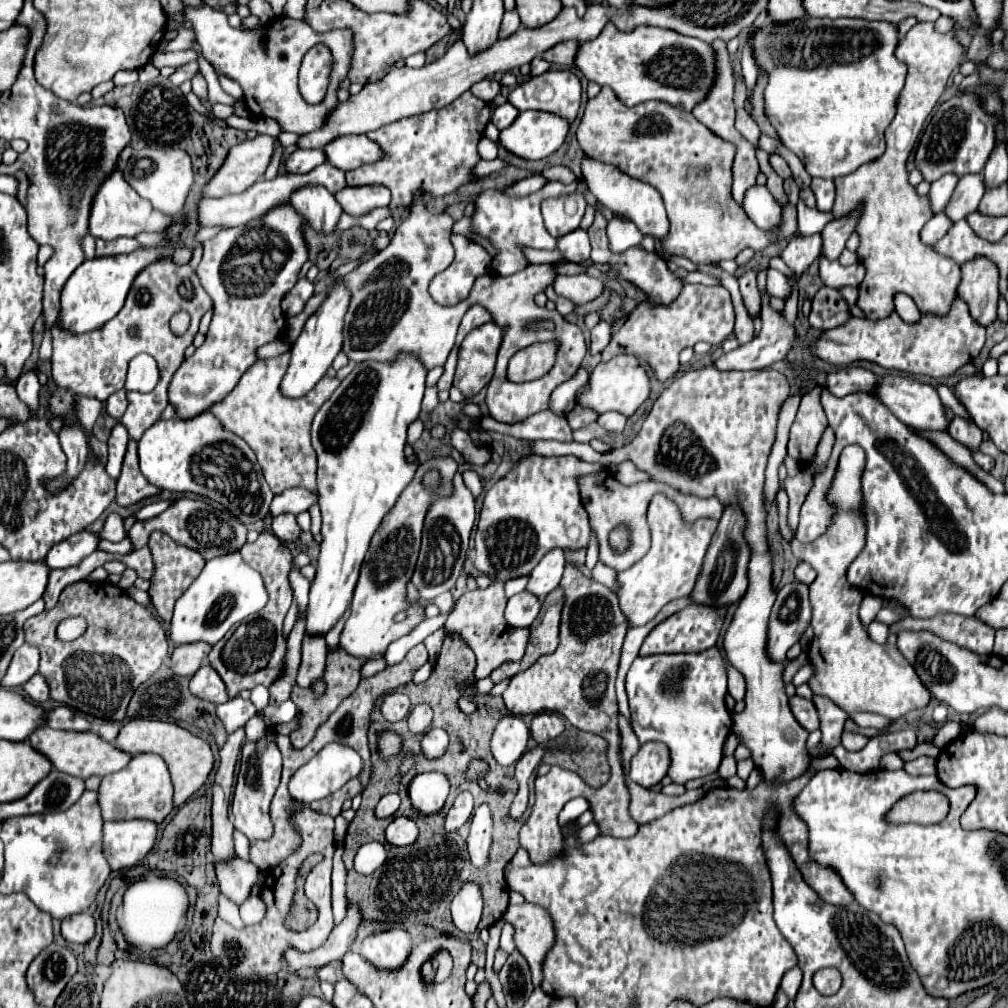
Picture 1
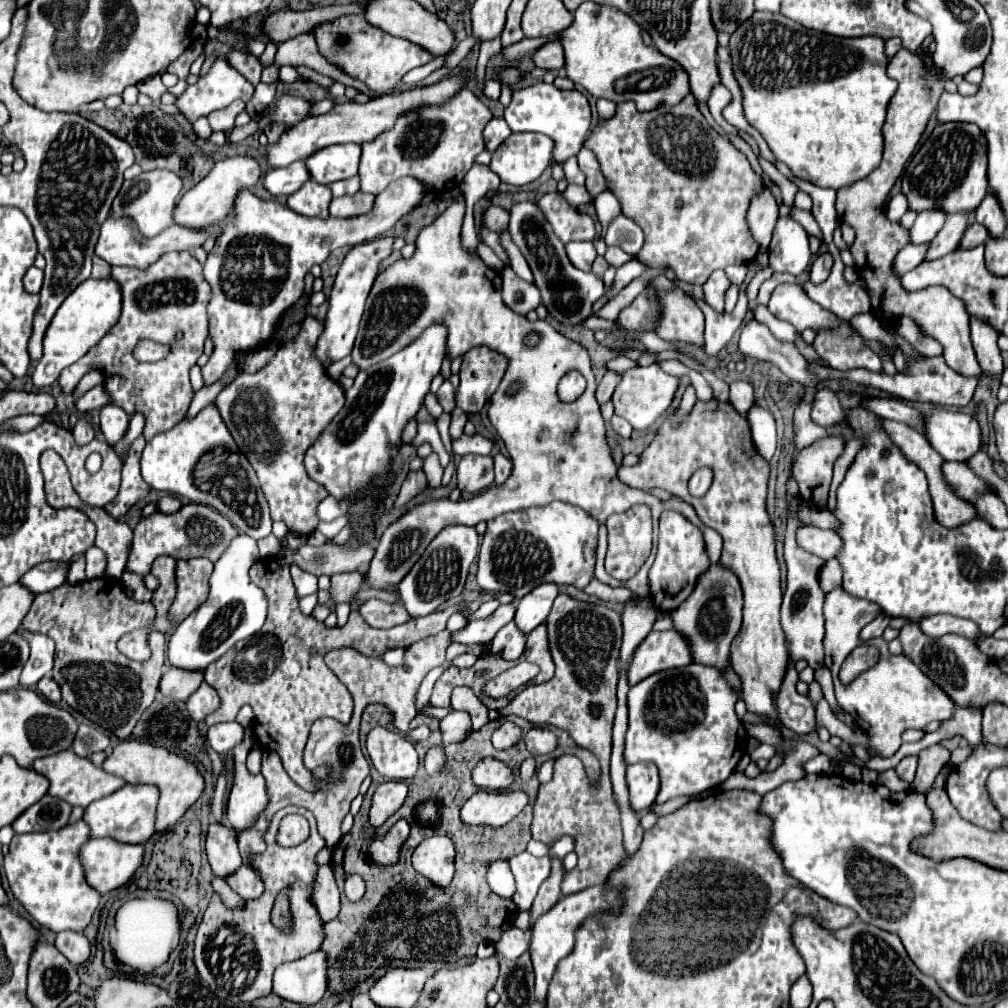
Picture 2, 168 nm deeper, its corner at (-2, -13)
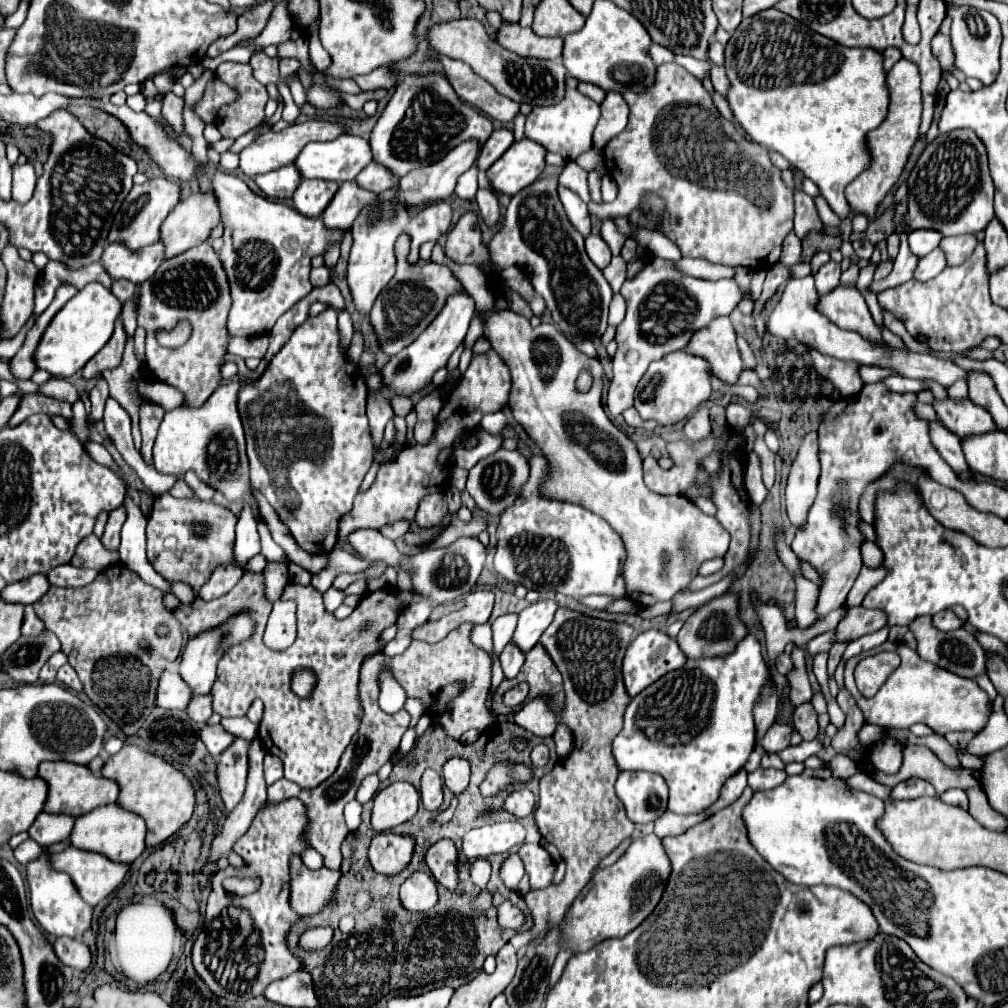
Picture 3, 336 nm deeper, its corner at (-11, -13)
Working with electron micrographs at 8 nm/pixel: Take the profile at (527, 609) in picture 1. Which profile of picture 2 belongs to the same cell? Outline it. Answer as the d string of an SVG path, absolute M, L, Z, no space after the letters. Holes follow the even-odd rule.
M510 621L508 625L504 625L492 639L492 653L506 659L506 661L514 661L522 655L522 649L526 645L526 635L522 635L522 631L516 629L516 623Z

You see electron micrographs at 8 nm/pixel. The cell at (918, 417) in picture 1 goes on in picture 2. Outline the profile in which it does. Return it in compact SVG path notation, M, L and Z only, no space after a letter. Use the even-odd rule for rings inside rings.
M938 407L926 413L922 429L928 443L946 461L970 459L982 447L978 421L962 411Z

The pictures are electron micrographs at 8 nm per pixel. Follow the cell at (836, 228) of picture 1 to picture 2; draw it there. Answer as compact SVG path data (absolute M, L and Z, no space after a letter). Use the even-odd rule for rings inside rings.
M822 253L814 263L812 263L812 273L810 273L810 281L812 283L822 283L828 279L832 269L832 255L830 253Z

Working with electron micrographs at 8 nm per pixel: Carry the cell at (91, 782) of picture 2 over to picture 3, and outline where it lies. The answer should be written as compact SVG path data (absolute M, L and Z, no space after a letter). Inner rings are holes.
M43 761L39 765L39 777L49 785L49 795L45 803L45 813L63 813L71 817L85 815L93 811L95 807L109 805L117 801L119 795L119 785L109 779L101 779L89 771L85 765L71 765L67 761Z

